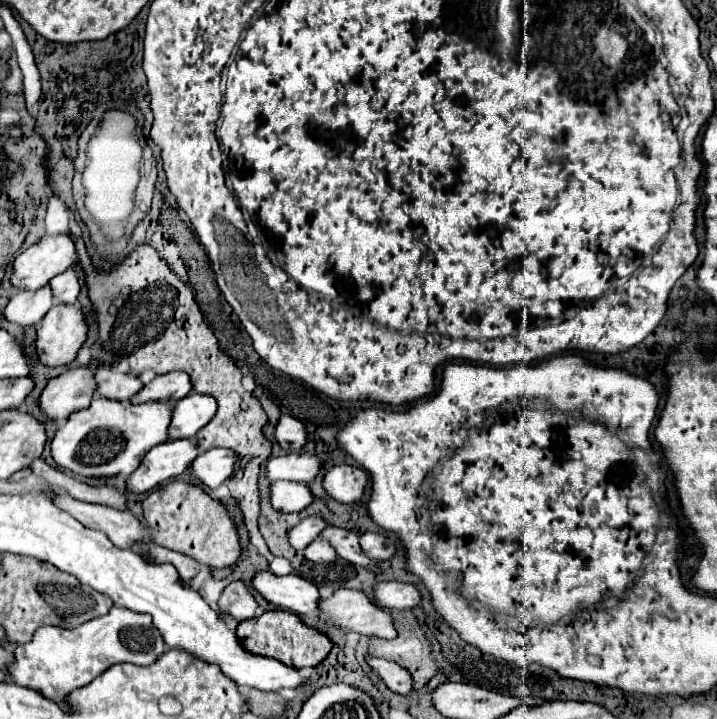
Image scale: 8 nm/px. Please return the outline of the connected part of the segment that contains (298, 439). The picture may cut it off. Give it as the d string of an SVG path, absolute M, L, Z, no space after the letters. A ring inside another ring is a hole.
M281 416L275 428L275 442L289 452L299 452L307 440L305 426L293 416Z

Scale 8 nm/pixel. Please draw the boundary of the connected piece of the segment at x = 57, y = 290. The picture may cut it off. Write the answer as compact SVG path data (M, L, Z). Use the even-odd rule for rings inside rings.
M67 270L55 278L51 278L49 288L53 292L55 304L73 304L79 294L79 282L73 270Z

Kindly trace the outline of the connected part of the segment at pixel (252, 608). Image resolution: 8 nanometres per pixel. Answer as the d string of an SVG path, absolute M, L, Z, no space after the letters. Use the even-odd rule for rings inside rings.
M231 582L219 598L219 610L243 622L257 614L257 602L243 582Z

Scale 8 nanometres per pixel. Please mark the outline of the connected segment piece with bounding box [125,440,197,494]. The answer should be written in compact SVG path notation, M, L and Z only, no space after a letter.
M175 440L175 442L163 442L159 446L155 446L151 452L145 454L145 458L141 460L139 468L127 478L125 482L125 492L129 494L143 494L143 492L151 492L153 488L161 486L163 482L167 482L169 478L179 476L181 472L187 470L187 466L191 464L191 458L197 458L197 446L195 440Z

